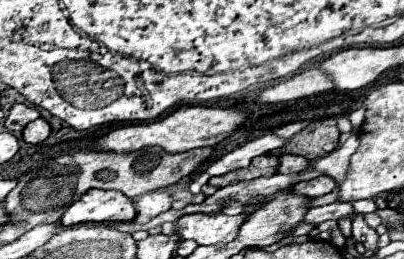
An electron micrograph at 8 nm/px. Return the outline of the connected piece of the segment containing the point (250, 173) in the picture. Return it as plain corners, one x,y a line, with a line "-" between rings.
263,154
263,156
253,158
247,168
239,168
239,170
227,172
223,176
211,178
209,184
223,188
223,186
233,184
233,182
247,182
247,180
253,180
259,176
273,176
275,172
277,172
277,156
275,154

